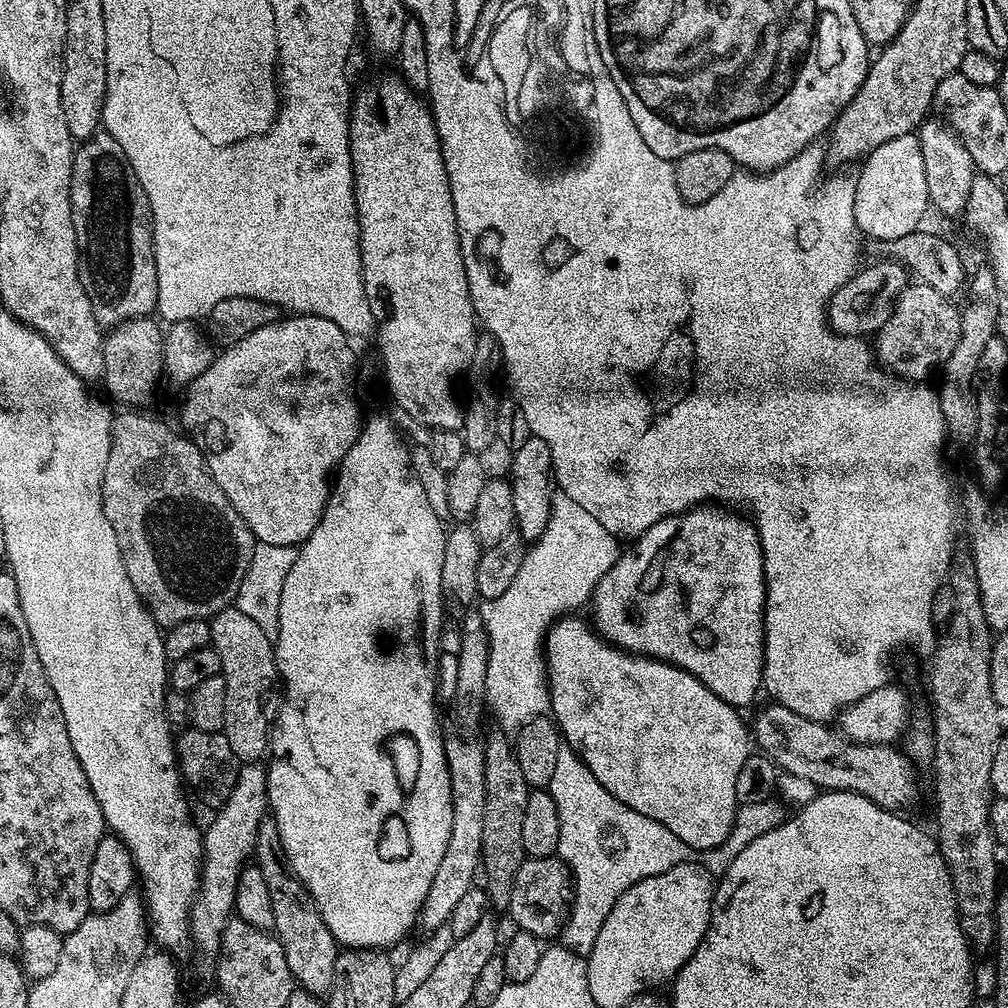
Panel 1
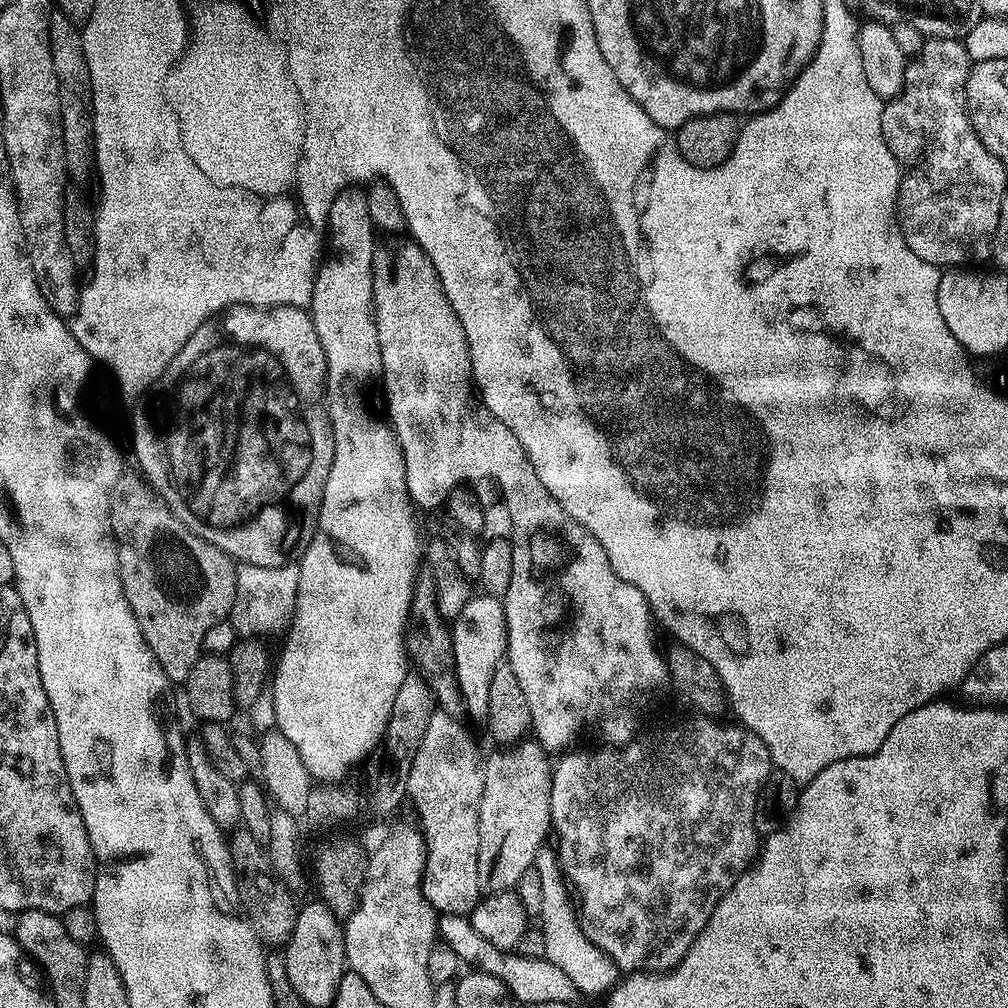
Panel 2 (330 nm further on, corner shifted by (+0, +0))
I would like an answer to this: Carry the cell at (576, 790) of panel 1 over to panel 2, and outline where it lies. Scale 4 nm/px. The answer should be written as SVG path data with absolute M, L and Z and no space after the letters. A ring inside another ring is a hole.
M548 846L539 848L534 866L542 874L542 910L538 917L538 927L546 938L544 959L554 962L554 966L558 966L558 970L562 970L562 974L566 974L566 978L570 978L570 982L574 982L574 986L585 997L603 997L618 983L616 964L605 952L598 950L598 946L590 942L590 938L586 938L583 928L580 927L574 900L572 904L568 897L570 888L560 871L557 853Z

